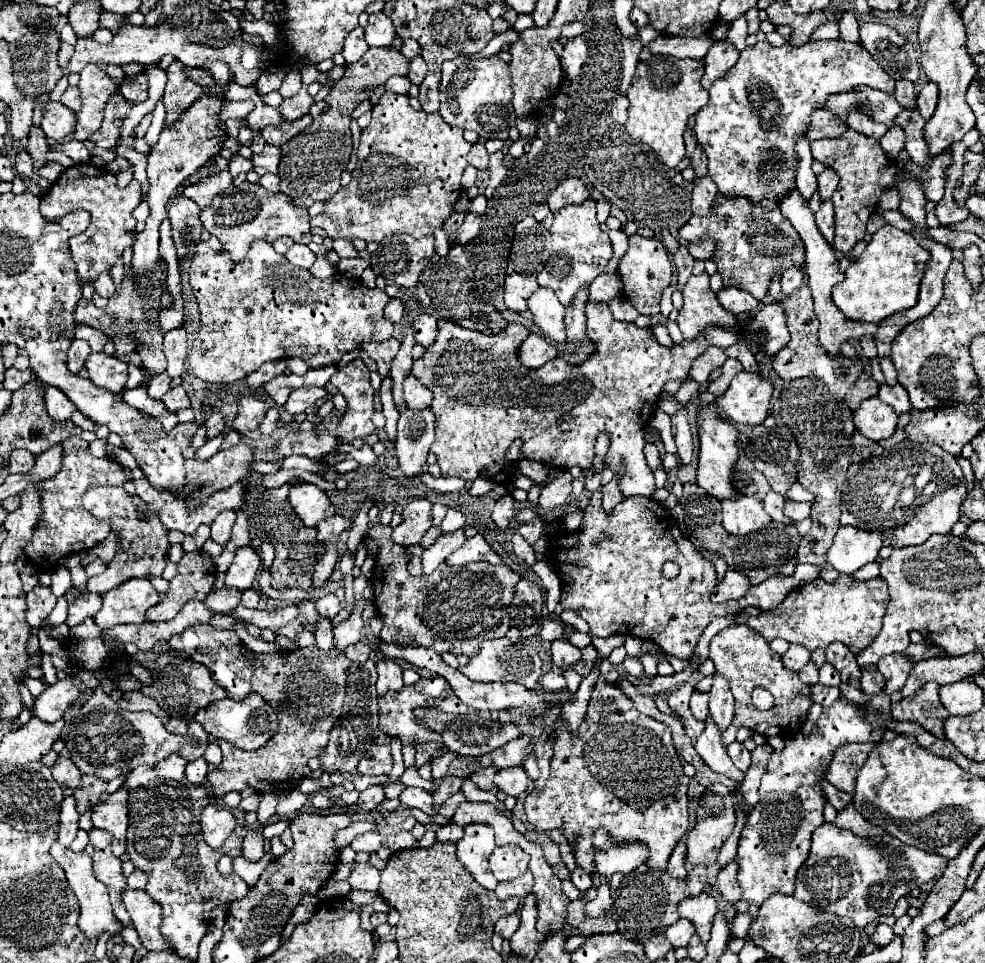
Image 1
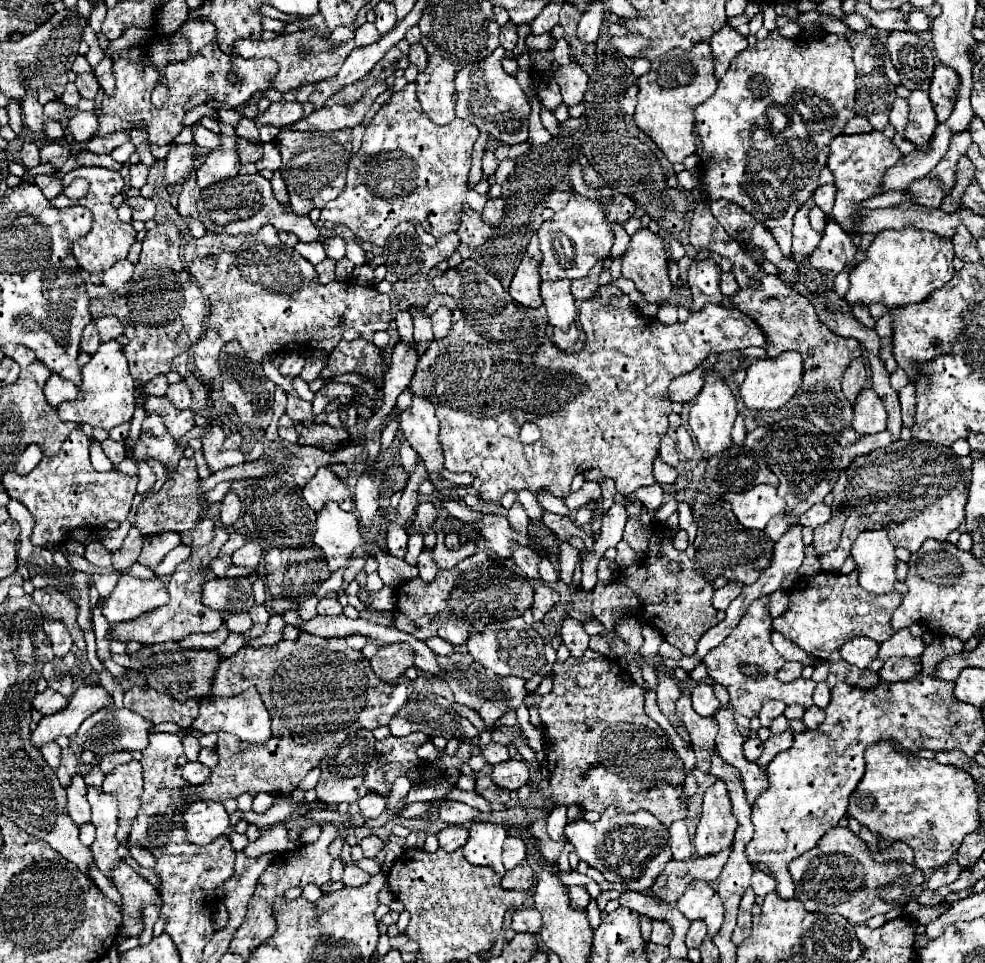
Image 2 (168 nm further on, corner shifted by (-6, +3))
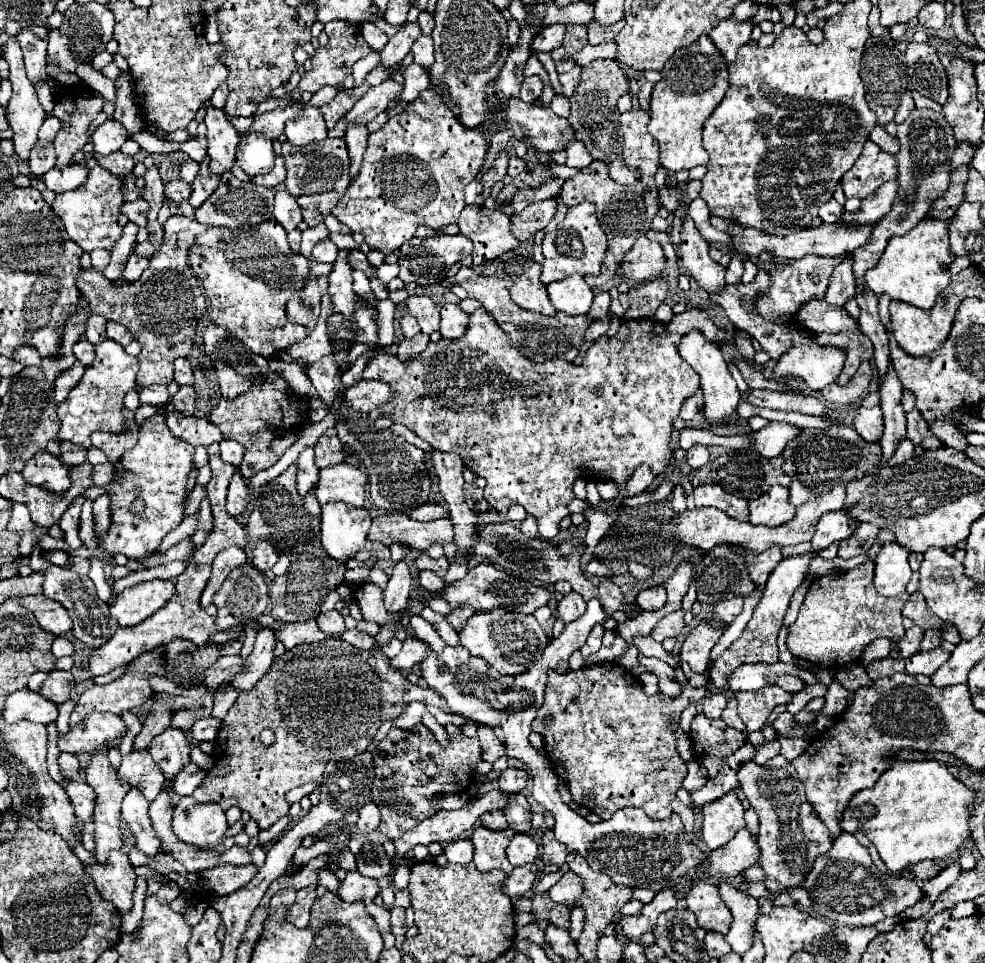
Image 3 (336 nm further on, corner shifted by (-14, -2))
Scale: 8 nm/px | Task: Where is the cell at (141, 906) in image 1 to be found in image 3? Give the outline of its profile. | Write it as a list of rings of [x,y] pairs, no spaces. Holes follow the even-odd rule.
[[[111,851],[109,859],[101,863],[83,863],[83,871],[93,879],[97,891],[111,901],[119,913],[127,913],[133,905],[131,895],[135,889],[135,873],[127,855]]]

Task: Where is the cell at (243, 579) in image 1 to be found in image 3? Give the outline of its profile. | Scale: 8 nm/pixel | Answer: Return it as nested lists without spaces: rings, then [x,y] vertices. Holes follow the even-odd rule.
[[[257,541],[257,545],[251,551],[251,563],[259,571],[269,571],[279,559],[279,551],[271,541]]]

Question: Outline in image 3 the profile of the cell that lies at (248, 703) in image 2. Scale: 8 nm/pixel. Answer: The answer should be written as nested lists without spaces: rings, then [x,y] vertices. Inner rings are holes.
[[[205,717],[193,723],[191,727],[191,737],[199,743],[199,741],[215,741],[217,731],[221,727],[221,721],[215,717]]]

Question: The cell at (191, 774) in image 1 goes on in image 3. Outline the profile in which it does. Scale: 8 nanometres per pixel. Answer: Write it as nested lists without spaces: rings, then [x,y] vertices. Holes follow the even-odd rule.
[[[189,763],[175,775],[175,779],[171,781],[171,789],[177,795],[191,795],[201,785],[203,777],[205,777],[205,771],[197,765]]]

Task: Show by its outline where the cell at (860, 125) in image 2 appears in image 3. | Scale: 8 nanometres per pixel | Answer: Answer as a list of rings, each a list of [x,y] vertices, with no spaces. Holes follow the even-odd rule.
[[[875,127],[873,131],[871,131],[871,135],[869,135],[869,139],[873,141],[873,143],[877,143],[883,151],[887,151],[887,153],[891,153],[891,155],[895,155],[897,151],[899,151],[899,141],[897,141],[897,137],[893,137],[893,135],[889,135],[883,127]]]

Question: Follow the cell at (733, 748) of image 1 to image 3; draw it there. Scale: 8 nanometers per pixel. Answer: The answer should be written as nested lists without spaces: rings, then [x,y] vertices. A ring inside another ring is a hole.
[[[771,741],[771,743],[763,743],[761,747],[759,747],[759,753],[755,755],[755,763],[759,763],[759,765],[763,765],[765,761],[769,761],[769,759],[773,759],[773,757],[777,757],[779,755],[779,741]]]

